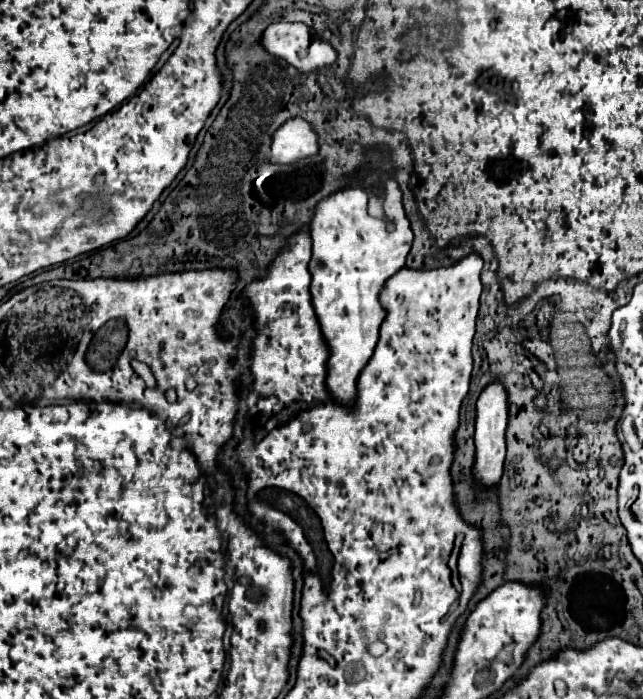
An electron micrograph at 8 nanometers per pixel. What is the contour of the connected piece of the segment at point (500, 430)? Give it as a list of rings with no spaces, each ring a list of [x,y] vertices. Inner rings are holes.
[[[500,380],[490,382],[480,398],[478,398],[478,412],[476,412],[476,464],[474,470],[478,470],[478,478],[482,482],[498,482],[502,476],[502,466],[504,466],[504,456],[506,456],[506,426],[508,426],[508,412],[510,404],[506,398],[506,388]]]

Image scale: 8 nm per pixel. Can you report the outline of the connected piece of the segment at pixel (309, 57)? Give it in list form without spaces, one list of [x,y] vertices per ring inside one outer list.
[[[276,22],[276,24],[270,24],[262,32],[260,44],[268,54],[274,54],[276,58],[284,60],[286,64],[294,66],[296,70],[300,70],[304,74],[314,72],[314,70],[324,68],[324,66],[332,66],[336,62],[336,56],[338,56],[338,52],[334,50],[334,46],[328,40],[320,38],[314,28],[310,28],[302,22]]]

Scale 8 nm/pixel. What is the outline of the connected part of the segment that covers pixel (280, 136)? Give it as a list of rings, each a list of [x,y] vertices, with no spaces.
[[[292,116],[274,132],[268,162],[294,164],[318,154],[318,150],[318,132],[314,126],[302,116]]]

